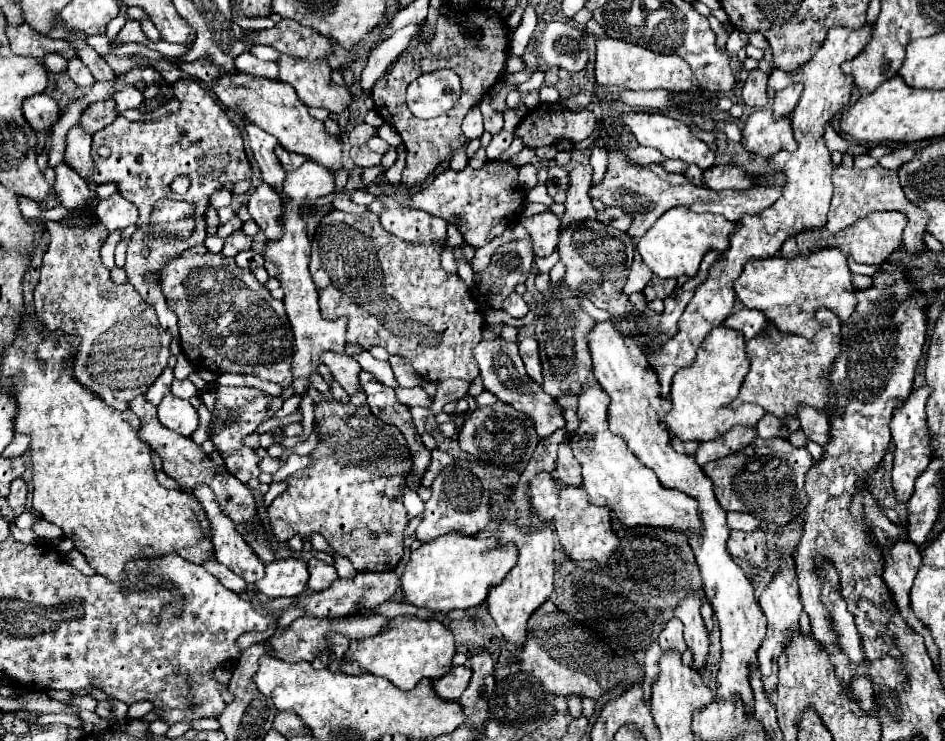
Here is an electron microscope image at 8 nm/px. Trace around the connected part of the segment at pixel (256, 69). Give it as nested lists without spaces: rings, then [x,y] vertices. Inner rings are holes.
[[[242,53],[236,61],[236,69],[246,75],[254,77],[268,77],[268,79],[278,79],[278,65],[274,61],[262,61],[254,57],[252,53]]]

